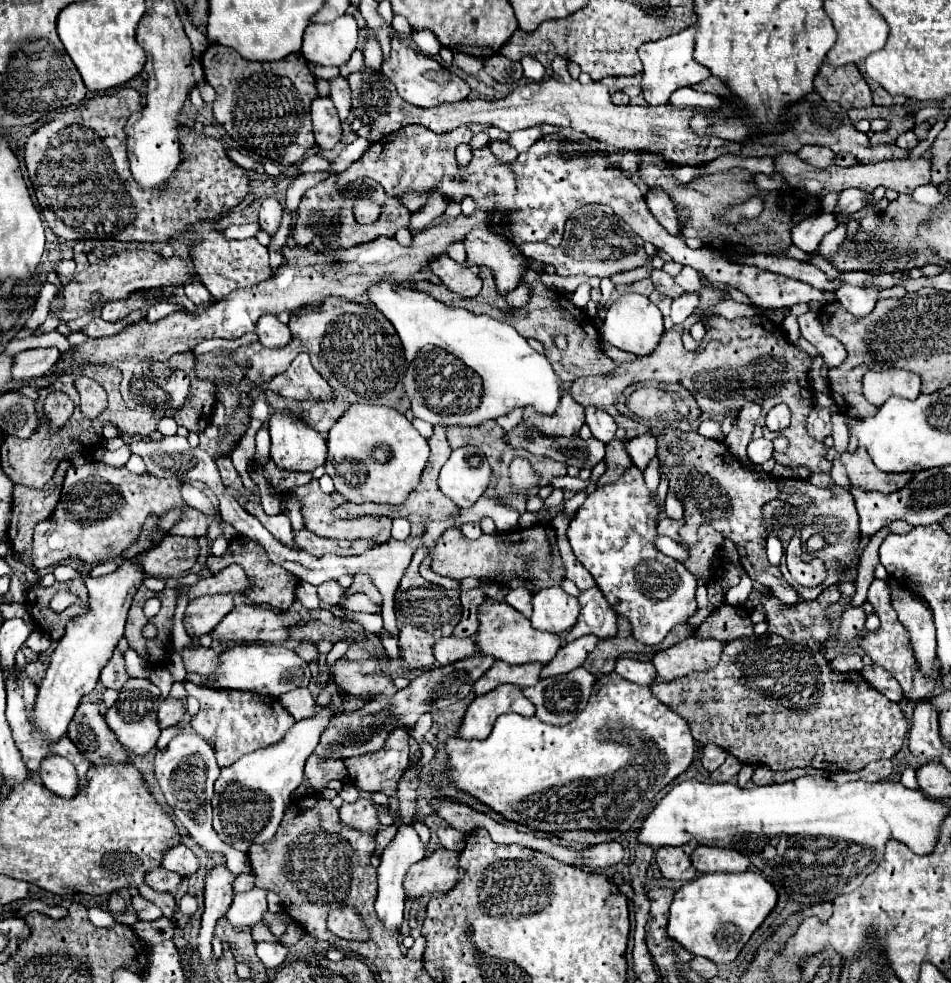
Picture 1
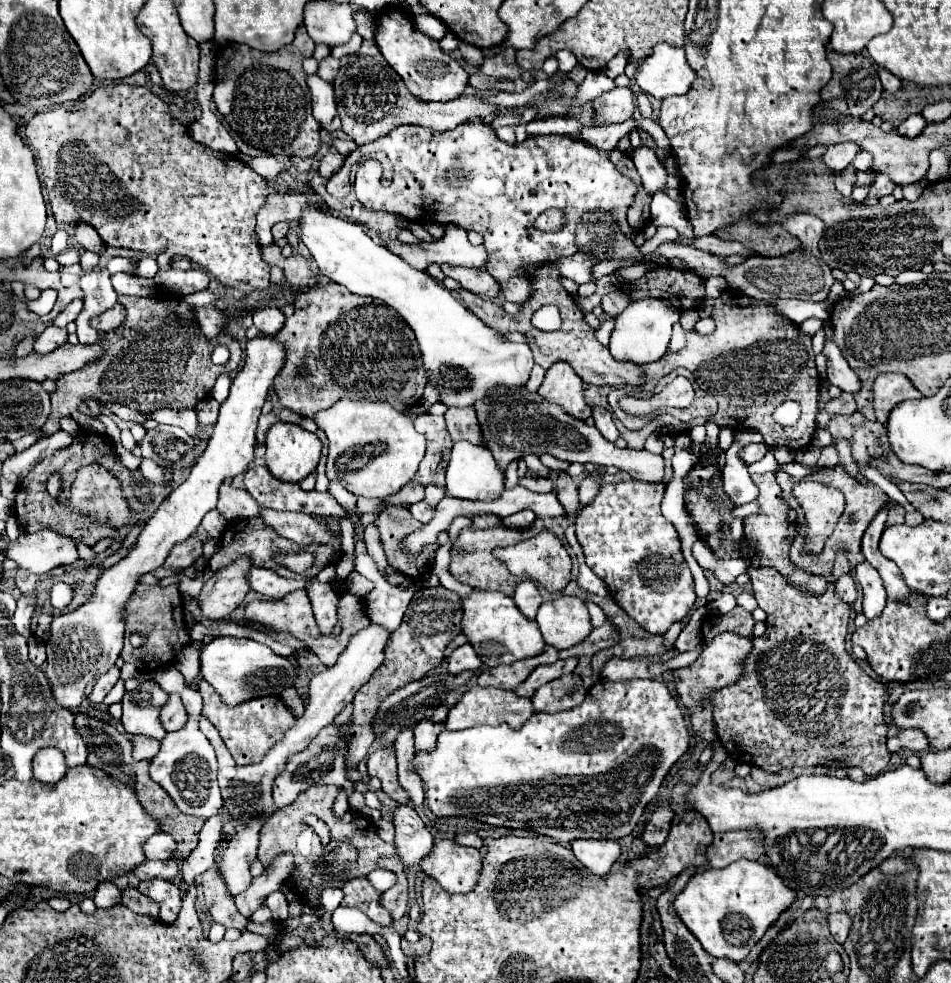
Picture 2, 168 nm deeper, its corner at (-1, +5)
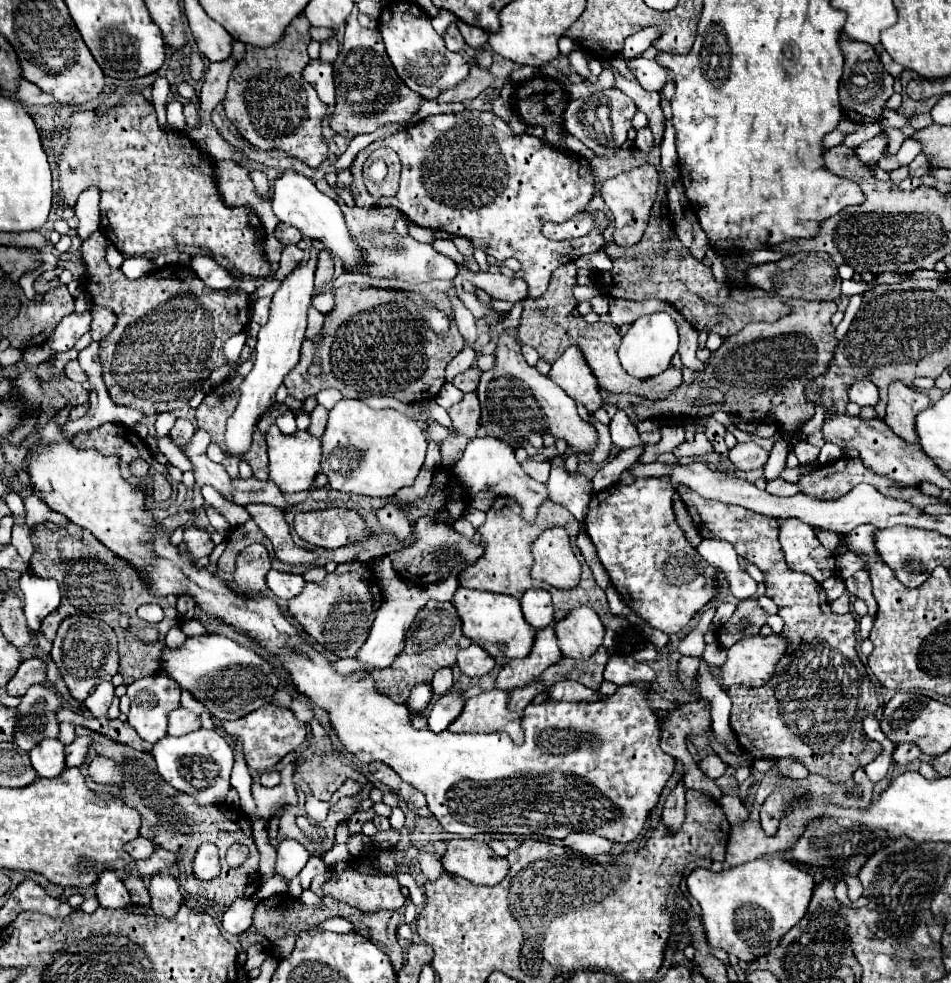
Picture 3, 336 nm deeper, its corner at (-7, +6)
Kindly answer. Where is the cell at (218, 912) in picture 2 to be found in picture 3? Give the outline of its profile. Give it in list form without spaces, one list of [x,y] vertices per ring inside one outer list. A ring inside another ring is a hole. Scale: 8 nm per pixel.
[[[83,731],[81,735],[89,735],[93,739],[89,745],[89,753],[85,757],[87,763],[81,765],[81,771],[87,775],[87,765],[97,755],[113,759],[123,769],[125,787],[117,789],[115,793],[119,793],[121,799],[125,799],[123,801],[125,805],[131,805],[133,809],[139,811],[139,815],[141,815],[139,835],[153,841],[155,845],[175,853],[177,867],[179,867],[179,883],[187,893],[199,895],[203,899],[209,899],[209,901],[229,907],[237,897],[253,895],[257,891],[257,887],[259,887],[259,851],[253,841],[249,815],[245,815],[241,809],[237,811],[231,805],[205,805],[205,807],[201,807],[201,805],[197,805],[197,801],[193,801],[193,797],[189,797],[185,793],[177,793],[177,789],[165,785],[165,781],[161,781],[161,777],[157,777],[157,769],[153,765],[151,753],[141,753],[141,751],[135,751],[127,745],[109,741],[107,737],[103,737],[99,733]],[[203,843],[215,843],[223,855],[223,859],[225,859],[227,849],[233,843],[247,845],[251,855],[241,869],[227,869],[225,867],[227,873],[223,873],[223,875],[229,877],[227,881],[199,881],[193,873],[193,857]]]

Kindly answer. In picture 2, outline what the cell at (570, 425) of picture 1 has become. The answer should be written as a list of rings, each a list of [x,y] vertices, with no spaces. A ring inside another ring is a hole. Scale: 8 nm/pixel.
[[[557,362],[547,370],[537,394],[545,398],[545,402],[563,408],[567,414],[587,420],[591,408],[583,400],[583,386],[583,380],[571,370],[571,366],[567,366],[567,362]]]

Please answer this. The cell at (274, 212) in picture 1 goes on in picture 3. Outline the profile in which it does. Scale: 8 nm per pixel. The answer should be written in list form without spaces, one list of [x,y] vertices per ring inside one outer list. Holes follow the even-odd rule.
[[[279,225],[275,229],[275,237],[283,243],[283,245],[297,245],[301,241],[301,233],[289,225]]]

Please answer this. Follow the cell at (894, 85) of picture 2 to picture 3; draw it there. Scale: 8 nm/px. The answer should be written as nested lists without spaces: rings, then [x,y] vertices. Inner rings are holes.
[[[881,49],[881,53],[879,53],[879,59],[881,59],[881,63],[883,63],[883,67],[893,75],[893,77],[897,77],[901,71],[903,71],[903,65],[899,65],[899,63],[895,63],[891,57],[889,57],[889,53],[885,51],[885,49]]]

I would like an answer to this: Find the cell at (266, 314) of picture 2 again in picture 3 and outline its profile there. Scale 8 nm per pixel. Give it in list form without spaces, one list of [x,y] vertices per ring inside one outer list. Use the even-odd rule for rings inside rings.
[[[271,297],[257,299],[255,305],[251,305],[251,321],[265,325],[267,319],[269,319],[269,305],[271,305]]]

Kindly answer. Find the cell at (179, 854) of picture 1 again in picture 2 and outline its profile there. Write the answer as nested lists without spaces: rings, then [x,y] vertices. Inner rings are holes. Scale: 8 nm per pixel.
[[[159,832],[143,844],[143,850],[149,860],[175,860],[175,846],[175,838]]]

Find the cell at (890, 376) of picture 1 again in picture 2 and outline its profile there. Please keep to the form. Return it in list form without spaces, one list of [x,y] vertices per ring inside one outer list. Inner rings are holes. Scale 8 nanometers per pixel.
[[[879,374],[873,382],[875,414],[881,424],[887,422],[891,408],[909,398],[921,398],[921,392],[905,374]]]

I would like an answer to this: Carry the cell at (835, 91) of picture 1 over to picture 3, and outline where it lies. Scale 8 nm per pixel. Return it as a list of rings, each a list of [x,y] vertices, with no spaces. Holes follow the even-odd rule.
[[[841,33],[841,37],[839,37],[839,45],[845,55],[845,69],[843,69],[843,77],[841,77],[841,85],[839,85],[843,113],[847,119],[851,119],[855,123],[875,123],[875,121],[879,121],[887,99],[893,95],[895,79],[885,71],[873,45],[853,41],[851,37],[845,37],[845,33]]]

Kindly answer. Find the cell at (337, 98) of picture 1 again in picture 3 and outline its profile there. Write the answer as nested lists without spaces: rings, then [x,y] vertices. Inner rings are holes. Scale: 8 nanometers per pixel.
[[[329,37],[325,41],[321,41],[321,61],[325,63],[333,63],[339,55],[339,45],[337,45],[337,39],[335,37]]]

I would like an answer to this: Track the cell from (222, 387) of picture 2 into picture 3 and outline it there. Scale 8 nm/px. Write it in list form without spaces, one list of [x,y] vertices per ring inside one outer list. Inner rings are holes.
[[[245,331],[233,335],[233,337],[227,341],[227,345],[225,345],[225,357],[227,357],[229,363],[235,363],[235,361],[239,359],[239,353],[241,353],[245,341],[247,341],[247,333],[245,333]]]

